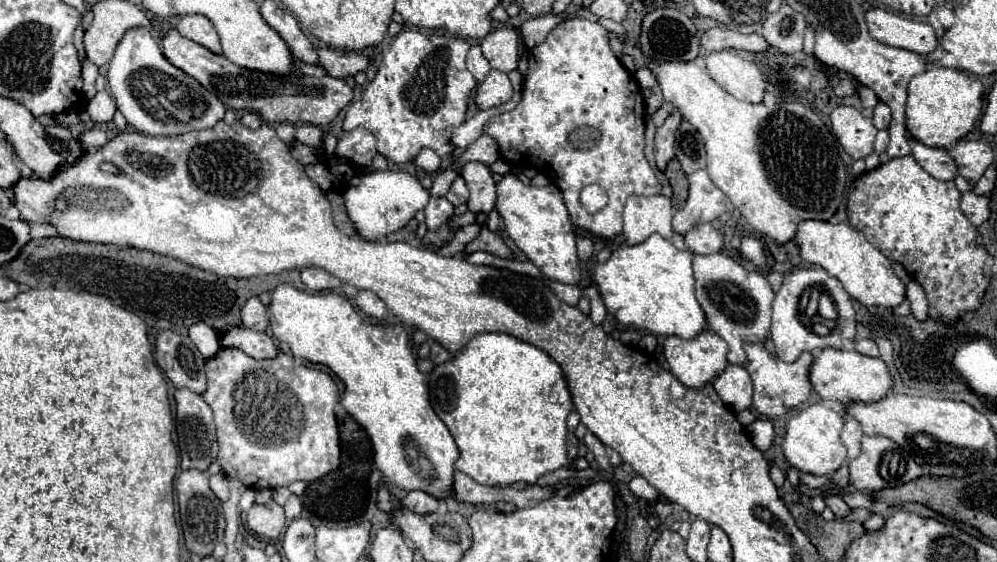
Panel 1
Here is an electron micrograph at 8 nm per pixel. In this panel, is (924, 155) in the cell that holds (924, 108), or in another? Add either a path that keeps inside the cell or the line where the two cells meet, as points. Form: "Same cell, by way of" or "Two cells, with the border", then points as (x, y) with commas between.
Two cells, with the border (909, 134), (914, 139), (920, 141), (920, 143), (924, 143), (924, 145), (929, 145), (930, 147), (944, 148), (947, 150)

